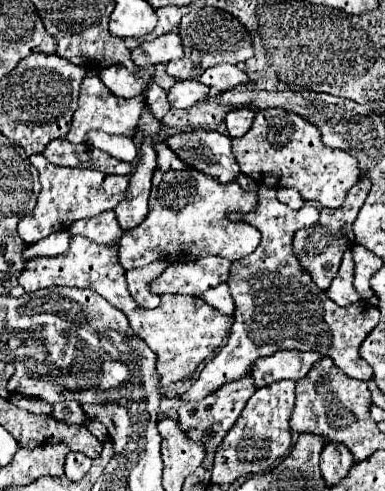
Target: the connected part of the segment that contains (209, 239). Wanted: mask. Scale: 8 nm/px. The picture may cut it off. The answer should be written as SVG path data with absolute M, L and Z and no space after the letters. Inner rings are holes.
M163 141L157 143L155 151L157 151L157 167L153 173L153 185L151 185L151 195L149 195L149 213L141 225L137 225L129 231L123 231L121 225L117 223L117 217L109 217L109 213L105 211L97 217L75 221L75 225L69 225L67 231L71 235L89 237L91 241L95 241L99 245L117 245L119 265L123 269L145 267L155 261L167 261L167 263L195 261L205 255L219 255L229 261L237 261L237 259L253 253L253 249L259 245L259 231L243 221L229 221L227 215L233 211L241 211L241 213L253 211L255 201L257 201L257 185L249 187L247 191L239 189L239 185L235 181L221 185L215 177L209 177L207 173L201 173L197 169L189 169L189 165L185 165Z

